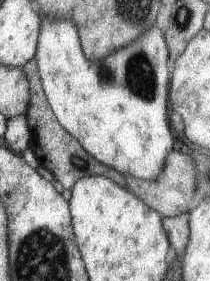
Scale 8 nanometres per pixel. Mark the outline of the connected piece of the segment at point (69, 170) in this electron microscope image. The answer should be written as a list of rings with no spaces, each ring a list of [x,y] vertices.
[[[31,57],[23,66],[22,71],[28,82],[28,105],[24,112],[31,134],[30,148],[34,152],[36,160],[53,174],[55,180],[62,188],[69,190],[76,180],[89,175],[101,175],[127,189],[124,176],[115,169],[105,166],[96,158],[93,158],[58,122],[48,105],[43,92],[35,59]]]

